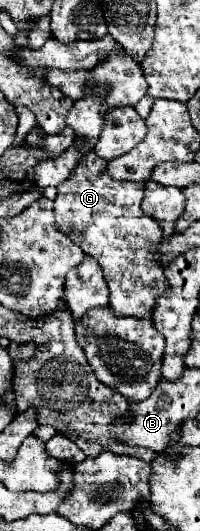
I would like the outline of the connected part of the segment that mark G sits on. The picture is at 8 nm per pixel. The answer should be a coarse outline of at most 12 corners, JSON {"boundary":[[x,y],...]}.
{"boundary":[[91,150],[54,200],[56,228],[98,260],[118,316],[168,292],[144,182]]}

